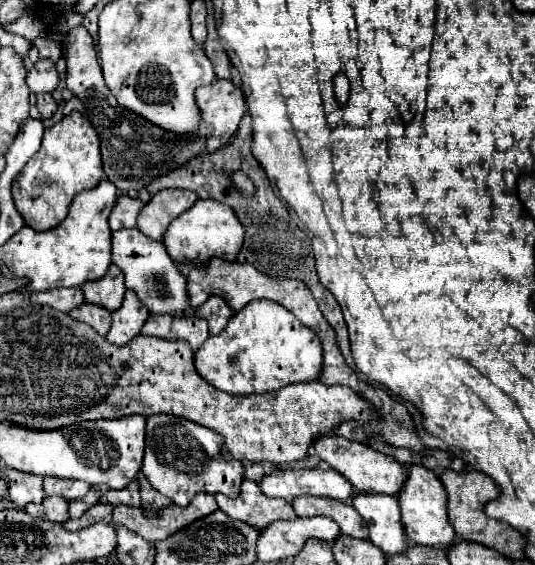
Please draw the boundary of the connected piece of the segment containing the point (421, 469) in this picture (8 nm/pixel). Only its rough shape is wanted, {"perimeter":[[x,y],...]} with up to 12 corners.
{"perimeter":[[409,466],[397,492],[407,540],[447,548],[447,492],[433,470]]}

